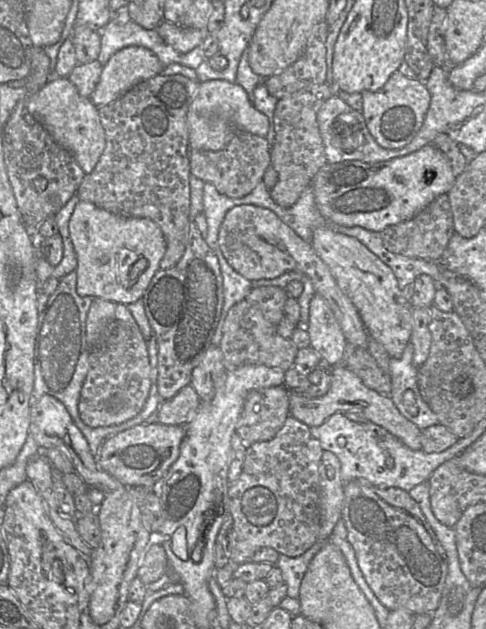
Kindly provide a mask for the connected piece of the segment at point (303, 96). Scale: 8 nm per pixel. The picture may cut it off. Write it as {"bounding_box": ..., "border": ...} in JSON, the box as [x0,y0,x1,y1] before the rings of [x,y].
{"bounding_box":[270,83,337,207],"border":[[[324,83],[290,94],[279,99],[277,103],[274,113],[275,138],[271,146],[271,166],[276,170],[278,180],[270,193],[273,201],[281,207],[293,206],[302,192],[311,184],[316,173],[327,163],[325,146],[317,122],[317,113],[324,102],[334,94],[337,94],[337,88]]]}

